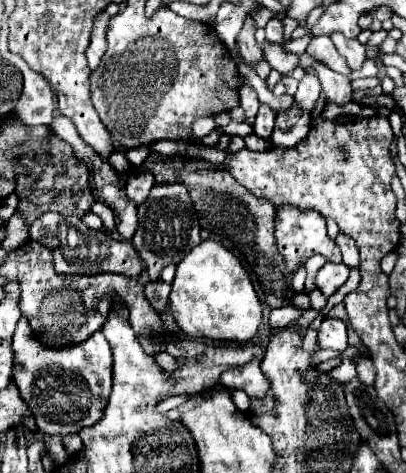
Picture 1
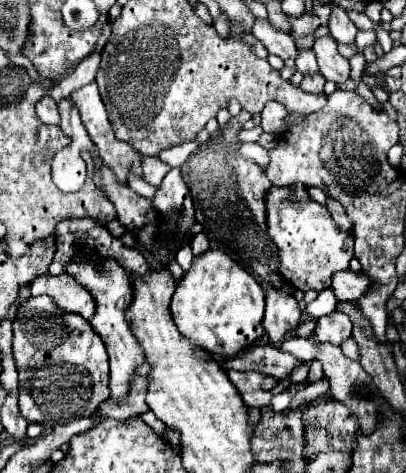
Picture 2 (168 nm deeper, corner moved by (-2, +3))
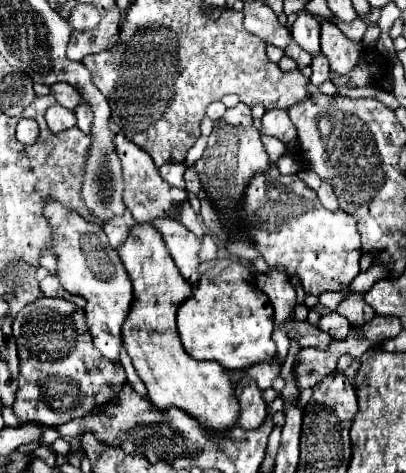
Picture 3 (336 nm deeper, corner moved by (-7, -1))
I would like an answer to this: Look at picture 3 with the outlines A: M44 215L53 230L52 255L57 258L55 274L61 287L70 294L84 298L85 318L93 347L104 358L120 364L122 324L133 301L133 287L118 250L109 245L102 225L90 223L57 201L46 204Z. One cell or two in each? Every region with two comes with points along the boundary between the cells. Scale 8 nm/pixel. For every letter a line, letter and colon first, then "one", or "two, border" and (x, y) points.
A: one

